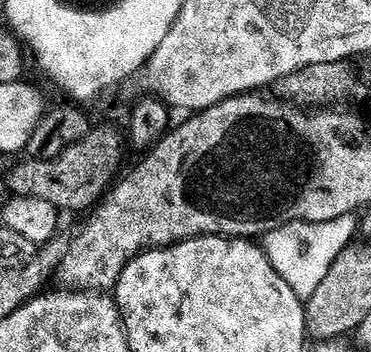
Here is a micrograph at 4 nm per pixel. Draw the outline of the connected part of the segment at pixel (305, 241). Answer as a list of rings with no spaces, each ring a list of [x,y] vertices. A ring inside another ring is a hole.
[[[339,221],[334,222],[292,222],[279,230],[263,235],[262,249],[270,264],[290,284],[290,288],[301,300],[307,300],[318,292],[318,284],[326,280],[326,272],[336,263],[336,258],[353,241],[352,234],[343,230]]]

